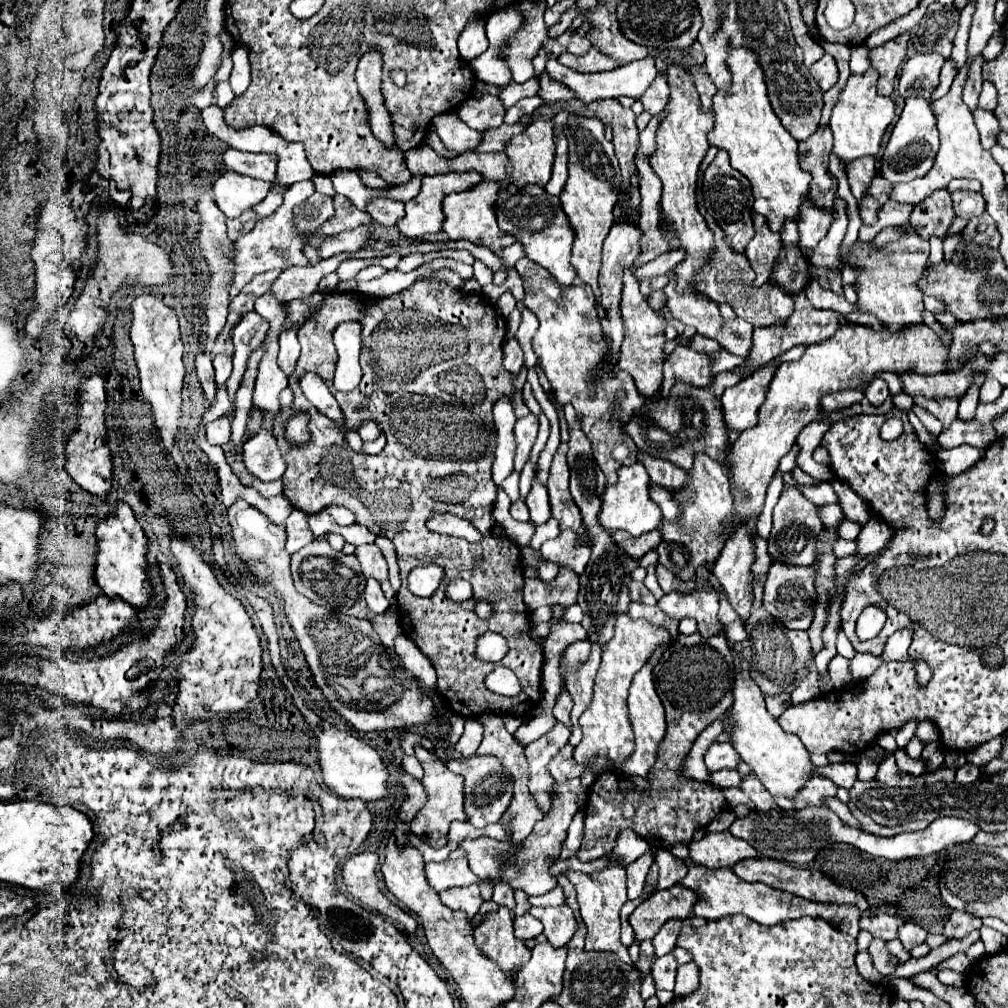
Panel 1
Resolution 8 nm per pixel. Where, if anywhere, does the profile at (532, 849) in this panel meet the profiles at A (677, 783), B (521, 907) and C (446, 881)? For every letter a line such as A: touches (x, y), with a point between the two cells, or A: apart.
A: touches (587, 799)
B: touches (522, 890)
C: touches (468, 864)

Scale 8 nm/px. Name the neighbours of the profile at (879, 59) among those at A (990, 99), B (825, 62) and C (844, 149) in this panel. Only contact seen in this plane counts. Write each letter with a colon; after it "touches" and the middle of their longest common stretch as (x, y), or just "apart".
A: apart
B: apart
C: touches (877, 82)

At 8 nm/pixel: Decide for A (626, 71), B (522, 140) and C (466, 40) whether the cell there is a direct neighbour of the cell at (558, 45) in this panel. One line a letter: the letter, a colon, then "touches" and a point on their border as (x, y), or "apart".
A: touches (549, 61)
B: apart
C: apart

